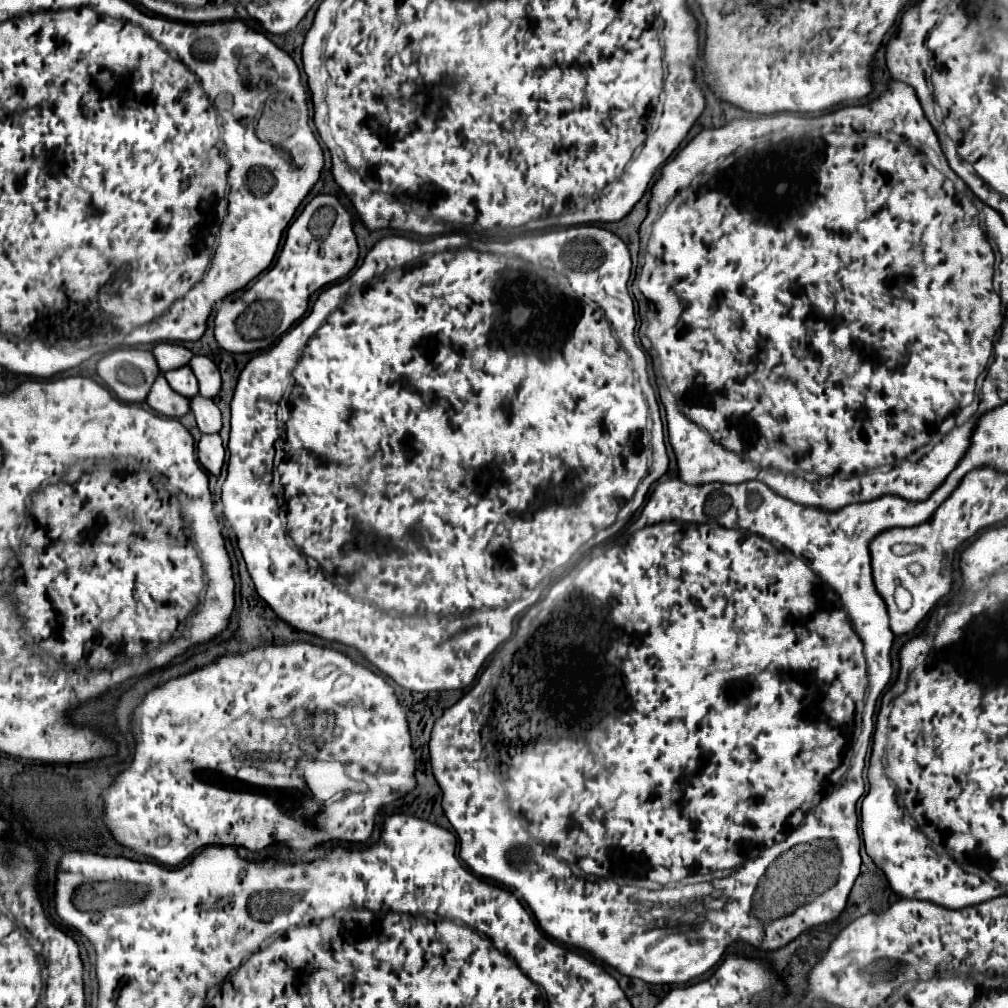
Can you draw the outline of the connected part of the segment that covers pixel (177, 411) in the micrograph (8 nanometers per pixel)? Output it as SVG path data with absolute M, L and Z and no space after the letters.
M162 374L156 378L146 402L158 414L170 418L182 418L184 414L190 412L190 398L184 398L182 394L174 392Z

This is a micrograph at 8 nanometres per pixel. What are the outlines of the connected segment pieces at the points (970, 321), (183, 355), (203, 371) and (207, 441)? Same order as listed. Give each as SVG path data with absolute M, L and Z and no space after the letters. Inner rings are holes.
M890 82L890 84L888 84L888 88L886 88L886 90L884 90L884 92L882 92L882 94L880 94L880 96L878 96L878 98L874 98L874 100L872 100L872 102L870 102L870 104L866 104L866 106L844 106L844 108L839 108L839 109L837 109L837 110L835 110L835 111L834 111L834 112L831 112L831 113L829 113L829 114L826 114L826 116L820 116L820 117L815 117L815 118L808 118L808 117L803 117L803 118L799 118L799 117L793 117L793 116L787 116L787 114L785 114L785 113L782 113L782 114L778 114L778 116L758 116L758 118L734 118L734 120L732 120L732 122L728 122L728 124L724 124L724 126L720 126L720 128L708 128L708 130L702 130L702 132L698 132L698 134L696 134L696 136L694 136L694 138L692 138L692 140L690 140L690 142L688 142L688 144L686 144L686 146L684 146L684 148L682 148L682 150L680 150L680 152L678 152L678 154L676 154L676 158L672 158L672 160L670 160L670 162L668 162L668 164L664 164L664 168L662 168L662 172L660 172L660 178L658 178L658 180L656 180L656 182L654 182L654 186L652 186L652 198L650 198L650 202L648 202L648 216L646 216L646 220L644 220L644 221L643 221L643 222L642 222L642 224L641 224L641 226L640 226L640 249L639 249L639 262L638 262L638 266L637 266L637 268L636 268L636 277L635 277L635 278L634 278L634 281L633 281L633 288L634 288L634 289L633 289L633 290L634 290L634 293L633 293L633 294L634 294L634 296L635 296L635 298L636 298L636 300L638 300L638 305L639 305L639 308L648 308L648 313L647 313L647 316L646 316L646 317L645 317L645 319L643 319L643 320L642 320L642 322L641 322L641 326L640 326L640 328L639 328L639 337L640 337L640 340L641 340L641 343L642 343L642 346L643 346L643 348L644 348L644 349L645 349L645 351L646 351L646 352L647 352L647 353L648 353L648 354L649 354L649 356L650 356L650 357L651 357L651 359L652 359L652 363L653 363L653 371L654 371L654 374L655 374L655 377L656 377L656 383L657 383L657 387L658 387L658 391L659 391L659 398L660 398L660 400L661 400L661 402L662 402L662 404L663 404L663 405L664 405L664 408L665 408L665 409L666 409L666 420L668 420L668 434L670 434L670 444L672 444L672 448L674 448L674 454L676 454L676 460L678 460L678 476L680 476L680 480L682 480L682 482L686 482L686 484L692 484L692 486L702 486L702 484L712 484L712 482L720 482L720 484L740 484L740 482L748 482L748 480L758 480L758 482L764 482L764 484L766 484L766 486L768 486L768 488L772 488L772 490L774 490L774 492L776 492L776 494L780 494L780 496L784 496L784 498L788 498L788 500L792 500L792 502L796 502L796 504L802 504L802 506L814 506L814 508L820 508L820 510L826 510L826 512L836 512L836 510L842 510L842 506L848 506L848 504L856 504L856 502L870 502L870 500L876 500L876 498L878 498L878 496L884 496L884 494L896 494L896 496L902 496L902 498L904 498L904 500L926 500L926 496L930 496L930 492L934 492L934 488L938 488L938 484L942 484L942 480L946 480L946 476L948 476L948 474L950 474L950 472L952 472L952 470L954 470L954 464L958 464L958 456L962 456L962 452L966 452L966 448L970 448L970 432L974 432L974 424L964 424L964 426L956 426L956 428L954 428L954 430L950 430L950 432L948 432L948 434L946 434L946 436L944 436L944 438L942 438L942 442L940 442L940 444L936 444L936 446L934 446L934 448L932 448L932 452L930 452L930 454L926 454L926 456L925 456L925 455L924 455L924 458L920 458L920 460L918 460L918 462L908 462L908 460L906 460L906 458L908 458L908 456L910 456L910 454L912 454L912 452L914 452L914 450L918 450L918 448L920 448L920 446L926 446L926 444L928 444L928 442L930 442L930 440L932 440L932 434L934 434L934 432L936 432L936 430L938 430L938 426L940 426L940 424L942 424L942 422L944 422L944 420L946 420L946 418L948 418L948 416L954 416L954 414L956 414L956 412L958 412L958 410L960 410L960 408L964 408L964 406L968 406L968 404L970 404L970 402L972 402L972 400L974 400L974 390L976 390L976 378L978 378L978 376L980 376L980 374L982 374L982 372L984 372L984 368L986 368L986 366L988 366L988 358L990 358L990 356L991 356L991 353L992 353L992 348L993 348L993 345L992 345L992 338L994 338L994 336L996 336L996 331L997 331L997 330L998 330L998 329L999 329L999 328L1000 328L1000 327L1001 327L1001 325L1002 325L1002 322L1003 322L1003 319L1004 319L1004 316L1003 316L1003 311L1002 311L1002 302L1000 302L1000 296L998 296L998 294L996 294L996 292L994 292L994 288L992 288L992 276L994 276L994 260L996 260L996 258L994 258L994 252L990 252L990 242L988 242L988 240L986 240L986 236L982 236L982 228L980 228L980 220L978 220L978 208L976 208L976 206L974 206L974 204L972 204L972 200L970 200L970 198L968 198L968 196L966 196L966 194L962 194L962 192L958 192L958 190L956 190L956 188L954 188L954 184L952 184L952 182L950 182L950 180L948 180L948 178L950 178L950 180L952 180L952 182L954 182L954 184L958 184L958 188L962 188L962 192L968 192L968 188L966 188L966 184L964 184L964 182L962 182L962 180L960 180L960 178L958 178L958 176L956 176L956 174L954 174L954 172L952 172L952 170L950 170L950 168L948 168L948 162L946 162L946 156L944 156L944 152L942 152L942 148L940 148L940 142L938 142L938 136L936 136L936 132L934 132L934 128L932 128L932 126L930 126L930 122L928 122L928 120L926 120L926 116L924 116L924 110L922 110L922 106L920 106L920 102L918 102L918 98L916 98L916 94L914 94L914 90L912 90L912 88L910 88L910 86L908 86L908 84L902 84L902 82ZM748 151L752 151L752 152L750 152L750 154L748 154L748 158L740 158L740 162L732 162L732 164L730 164L730 166L728 166L728 168L724 168L724 170L718 170L718 172L714 172L714 174L702 174L702 176L698 176L698 172L702 172L702 170L704 170L704 166L706 166L706 164L710 164L710 162L714 162L714 160L718 160L718 158L720 158L720 156L728 156L728 155L731 155L731 154L735 154L735 156L736 156L736 157L742 157L742 156L745 156L745 155L746 155L746 154L747 154L747 153L748 153ZM734 432L738 432L738 438L740 438L740 440L742 440L742 444L744 444L744 448L746 448L746 449L745 449L745 450L744 450L744 451L743 451L743 452L741 452L741 453L735 453L735 452L732 452L732 451L730 451L730 450L728 450L728 448L726 448L726 444L732 444L732 442L730 442L730 440L734 440ZM884 464L890 464L890 466L894 466L894 472L868 472L868 470L872 470L872 468L878 468L878 466L884 466ZM796 470L804 470L804 472L814 472L814 474L818 474L818 476L820 476L820 478L818 478L818 482L808 482L808 480L804 480L804 478L802 478L802 476L796 476L796 474L794 474L794 472L796 472Z
M162 342L158 344L154 350L154 356L158 360L158 366L162 372L174 370L174 368L182 368L188 364L188 360L194 356L188 348L180 346L180 344L170 344L170 342Z
M194 356L188 366L194 370L194 374L198 378L200 394L206 398L214 398L222 388L222 378L220 378L216 364L206 356Z
M202 434L202 440L198 442L198 460L210 474L220 476L224 466L224 446L218 434Z

